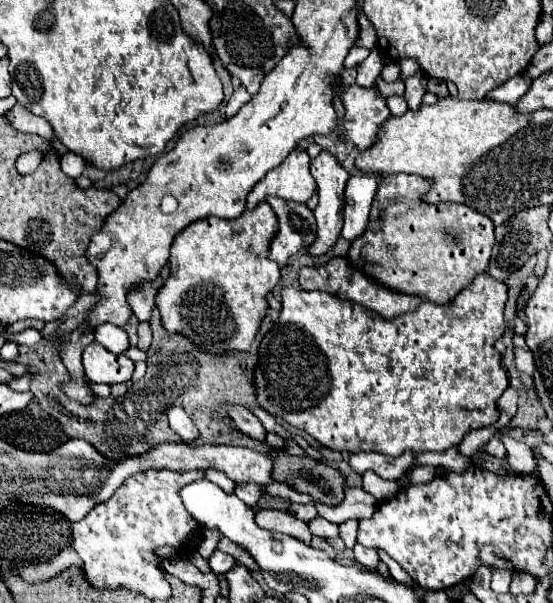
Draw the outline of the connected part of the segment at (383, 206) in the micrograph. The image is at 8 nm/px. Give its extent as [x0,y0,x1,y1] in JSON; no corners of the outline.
[347,174,495,304]

